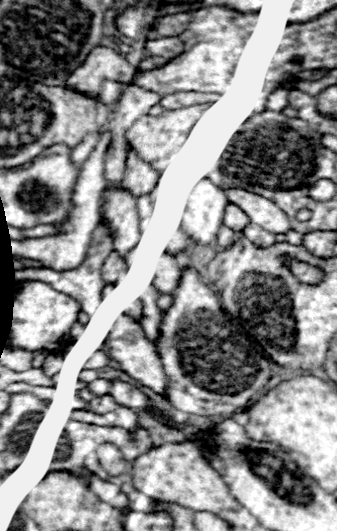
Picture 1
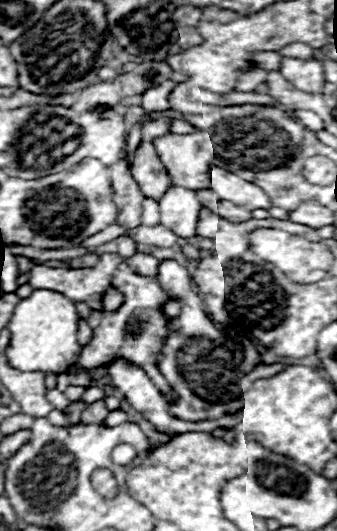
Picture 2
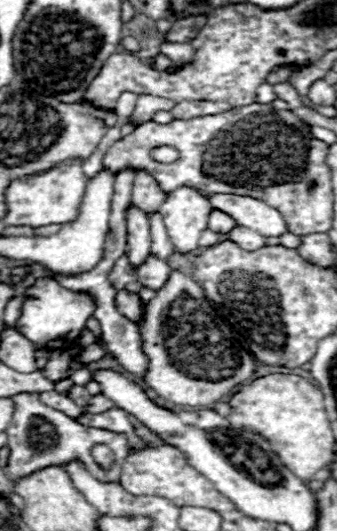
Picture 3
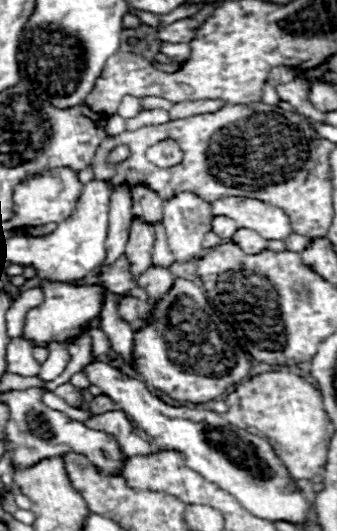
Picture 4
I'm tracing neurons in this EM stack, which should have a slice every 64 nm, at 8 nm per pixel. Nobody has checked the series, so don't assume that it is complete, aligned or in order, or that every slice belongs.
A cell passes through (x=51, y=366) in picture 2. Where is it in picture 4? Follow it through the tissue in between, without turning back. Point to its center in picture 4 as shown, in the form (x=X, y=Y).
(x=67, y=310)

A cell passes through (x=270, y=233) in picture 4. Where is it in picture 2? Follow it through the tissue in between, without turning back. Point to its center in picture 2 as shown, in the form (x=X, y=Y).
(x=251, y=197)

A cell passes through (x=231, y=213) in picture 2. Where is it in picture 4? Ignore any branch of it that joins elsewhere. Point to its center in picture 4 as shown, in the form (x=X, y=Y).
(x=251, y=243)

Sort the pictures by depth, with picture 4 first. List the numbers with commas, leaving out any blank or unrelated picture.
4, 3, 1, 2

